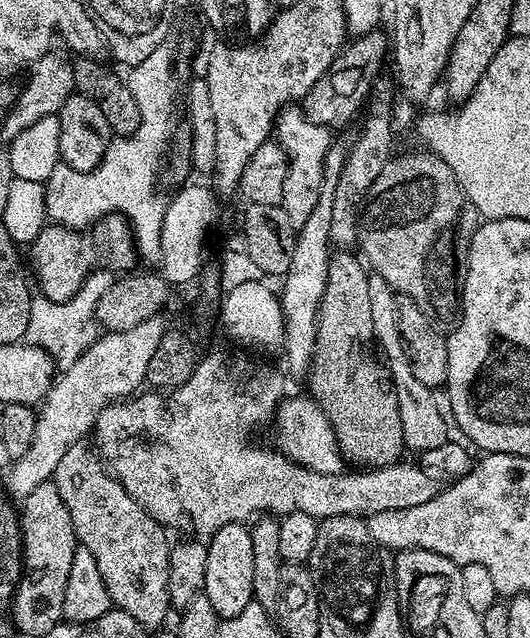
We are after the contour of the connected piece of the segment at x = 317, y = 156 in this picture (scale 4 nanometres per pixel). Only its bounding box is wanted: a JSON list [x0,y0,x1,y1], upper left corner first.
[275,108,334,228]

